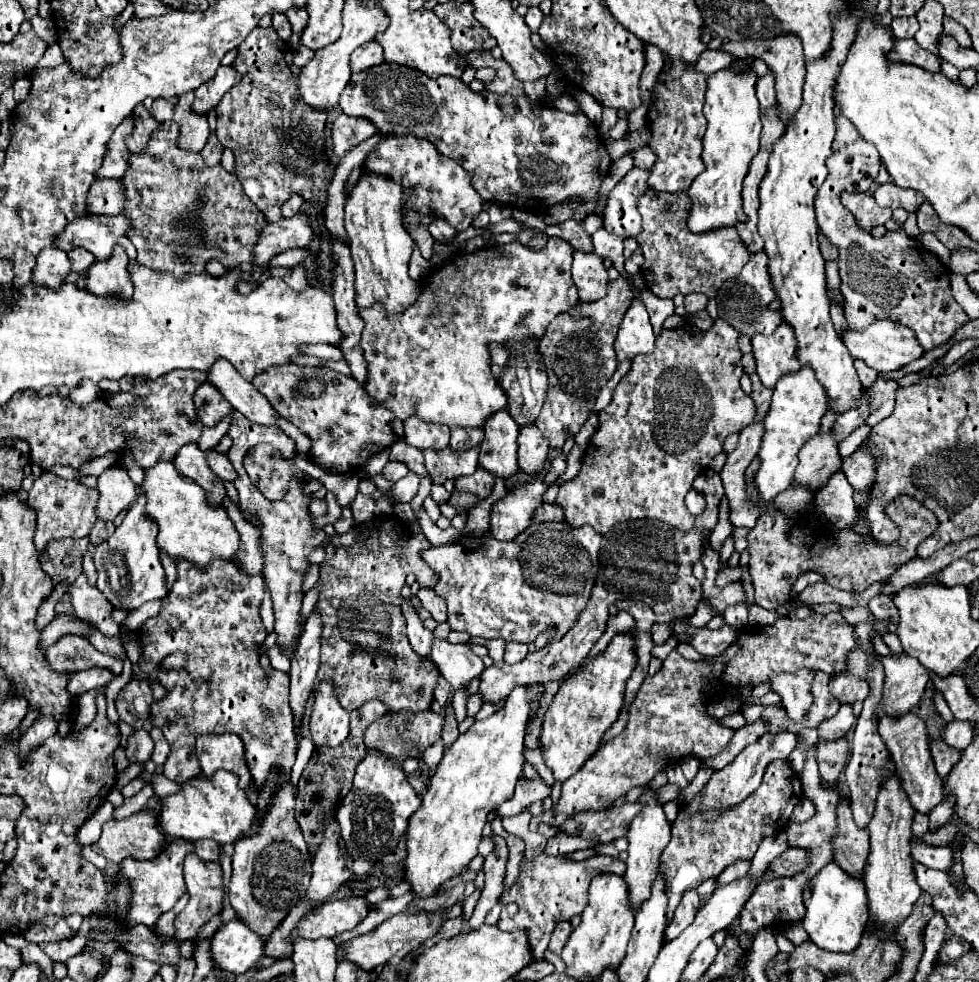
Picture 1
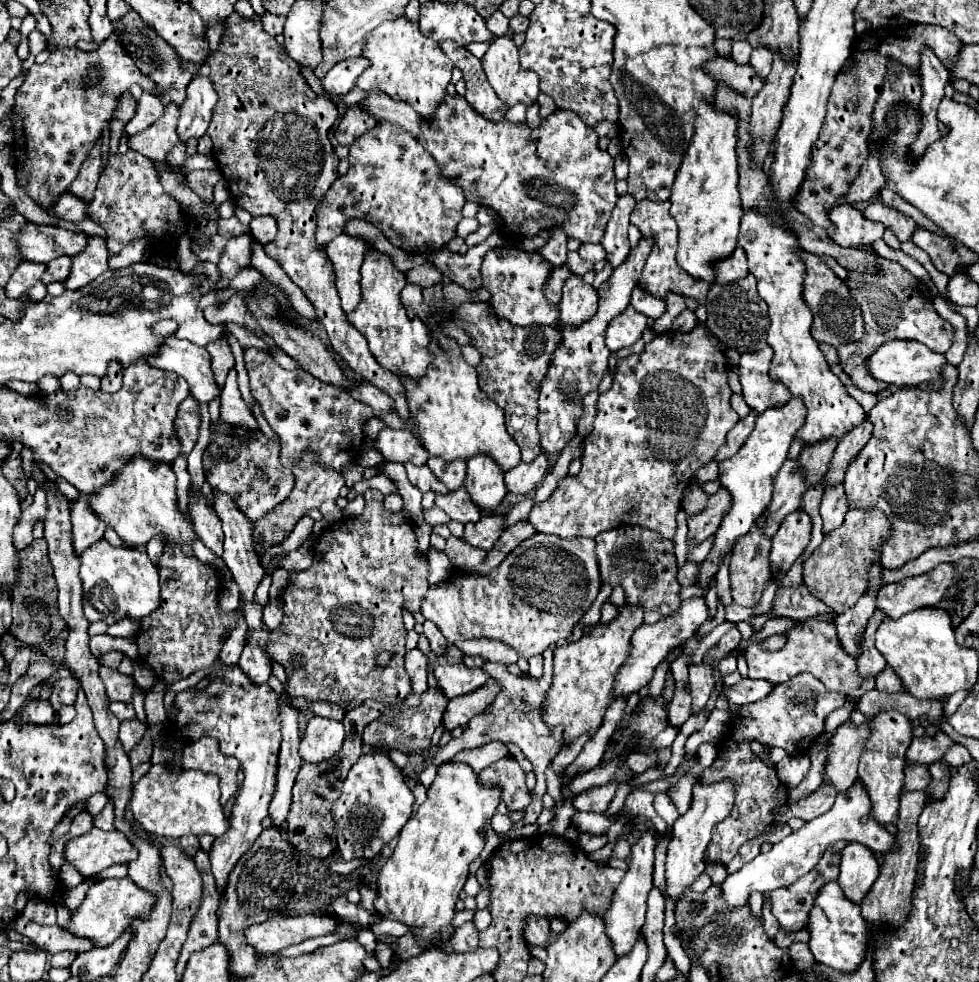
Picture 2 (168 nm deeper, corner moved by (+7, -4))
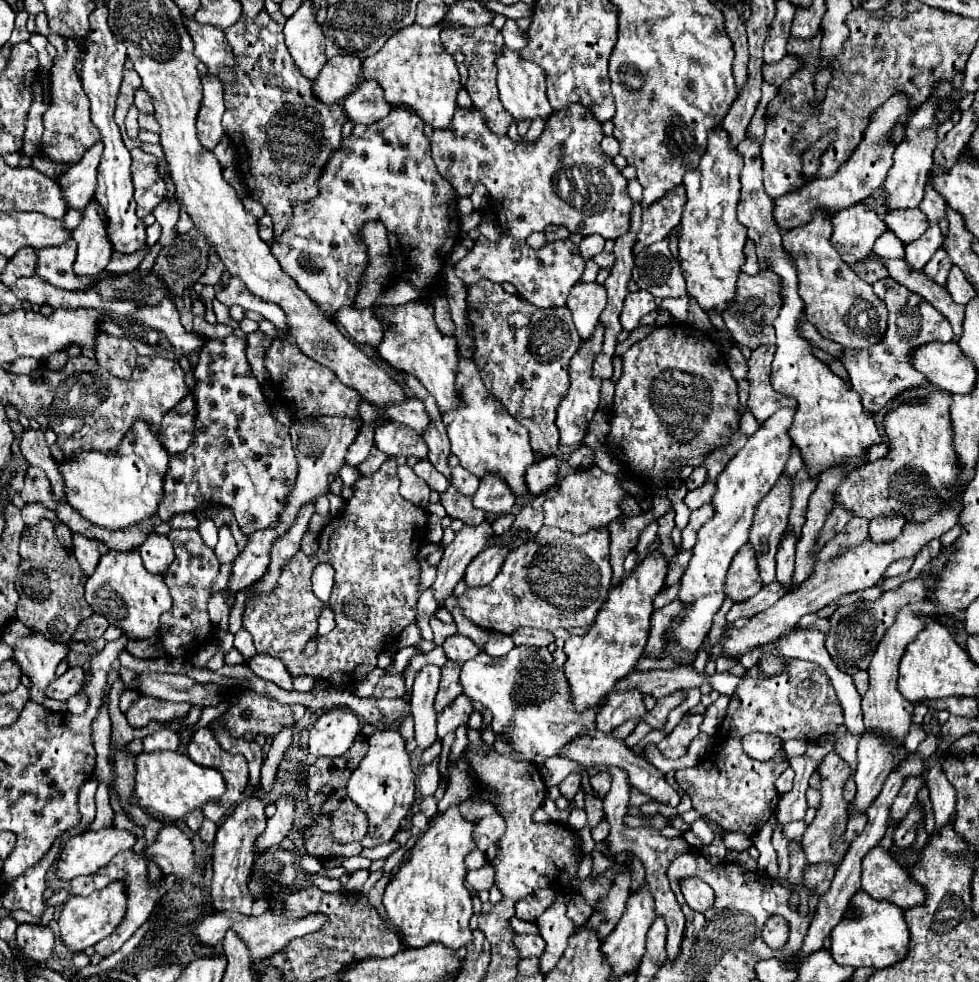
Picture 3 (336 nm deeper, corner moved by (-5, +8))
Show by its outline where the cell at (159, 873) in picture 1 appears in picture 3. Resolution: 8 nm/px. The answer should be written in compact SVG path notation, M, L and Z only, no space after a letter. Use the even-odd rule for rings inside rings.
M110 883L108 887L94 891L88 897L70 897L64 903L64 909L58 917L60 939L72 953L82 953L86 947L92 947L100 939L108 937L122 921L124 911L126 911L126 897L124 897L122 885L118 883Z

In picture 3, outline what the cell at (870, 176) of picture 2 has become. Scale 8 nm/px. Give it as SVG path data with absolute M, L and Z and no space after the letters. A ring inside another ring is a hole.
M894 95L892 99L888 99L888 103L878 107L876 113L872 115L872 121L860 143L860 149L854 151L852 159L848 159L848 163L844 163L836 171L836 175L826 177L826 179L814 179L812 183L808 183L808 187L804 185L798 191L792 191L788 195L774 199L772 201L774 203L772 217L776 221L776 225L782 231L788 231L790 227L804 225L812 217L812 211L822 209L826 213L836 213L840 209L856 205L858 201L874 195L880 189L880 183L884 183L884 175L888 175L888 171L892 167L894 145L888 141L888 131L896 125L896 119L900 115L904 115L904 111L908 111L908 99L904 99L904 95Z

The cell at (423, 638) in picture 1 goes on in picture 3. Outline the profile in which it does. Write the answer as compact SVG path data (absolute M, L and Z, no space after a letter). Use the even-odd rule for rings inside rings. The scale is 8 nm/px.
M426 665L416 675L416 681L410 693L410 707L414 717L414 739L422 751L436 741L434 695L438 691L438 681L440 681L440 667Z

